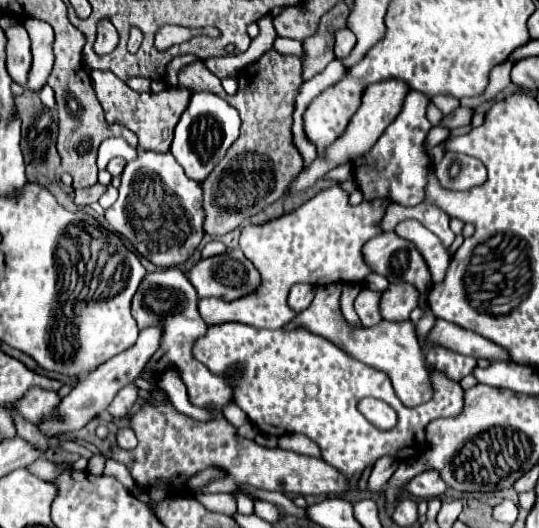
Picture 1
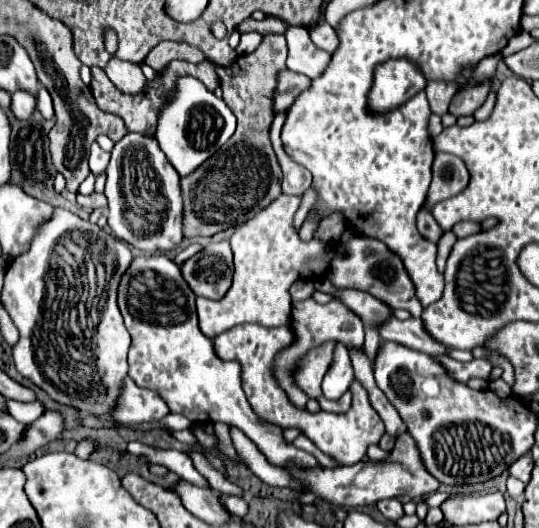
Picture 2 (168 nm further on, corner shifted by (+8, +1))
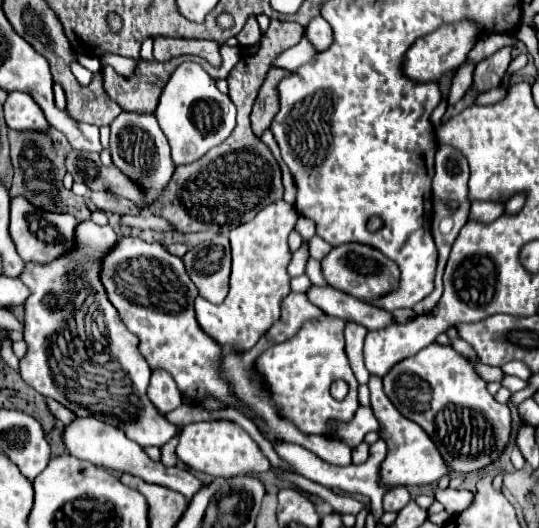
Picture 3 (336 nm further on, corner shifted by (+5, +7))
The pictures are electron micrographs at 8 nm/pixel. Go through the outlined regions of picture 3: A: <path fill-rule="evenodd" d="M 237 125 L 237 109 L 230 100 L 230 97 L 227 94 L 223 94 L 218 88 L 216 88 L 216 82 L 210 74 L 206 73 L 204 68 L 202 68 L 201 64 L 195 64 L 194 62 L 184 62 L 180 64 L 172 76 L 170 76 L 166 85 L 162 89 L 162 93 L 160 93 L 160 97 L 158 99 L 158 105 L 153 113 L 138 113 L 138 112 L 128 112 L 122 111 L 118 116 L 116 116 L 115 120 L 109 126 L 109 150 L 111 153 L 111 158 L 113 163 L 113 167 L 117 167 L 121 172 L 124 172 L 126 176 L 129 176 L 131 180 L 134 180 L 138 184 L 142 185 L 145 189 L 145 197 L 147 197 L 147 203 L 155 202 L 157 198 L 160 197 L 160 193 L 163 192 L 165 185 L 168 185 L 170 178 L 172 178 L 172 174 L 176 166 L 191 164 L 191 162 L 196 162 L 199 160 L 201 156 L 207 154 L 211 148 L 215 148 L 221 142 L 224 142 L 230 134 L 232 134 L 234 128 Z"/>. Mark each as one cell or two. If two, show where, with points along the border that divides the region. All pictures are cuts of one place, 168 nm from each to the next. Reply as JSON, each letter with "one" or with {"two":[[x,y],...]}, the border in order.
{"A":{"two":[[153,113],[163,135],[167,139],[171,160],[176,165]]}}

